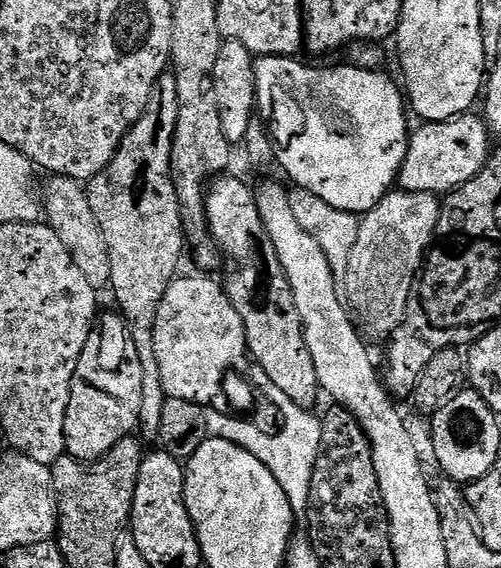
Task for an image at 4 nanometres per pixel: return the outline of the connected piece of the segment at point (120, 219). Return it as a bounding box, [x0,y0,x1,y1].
[87,74,187,441]

